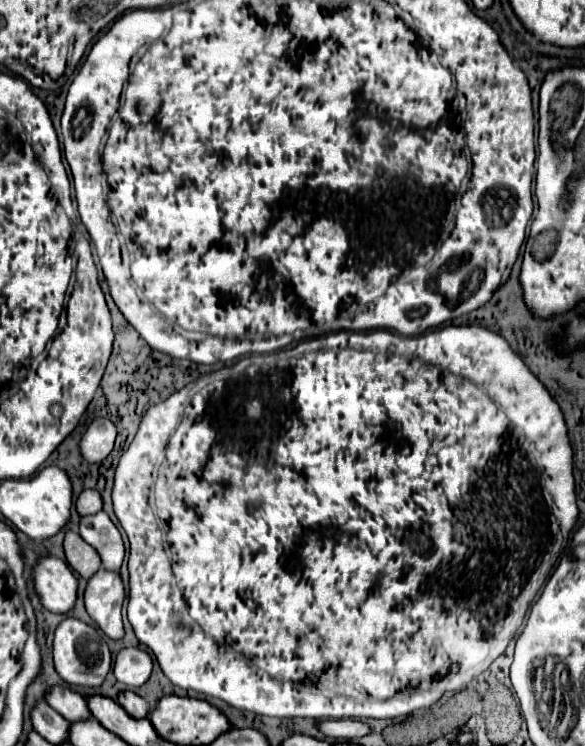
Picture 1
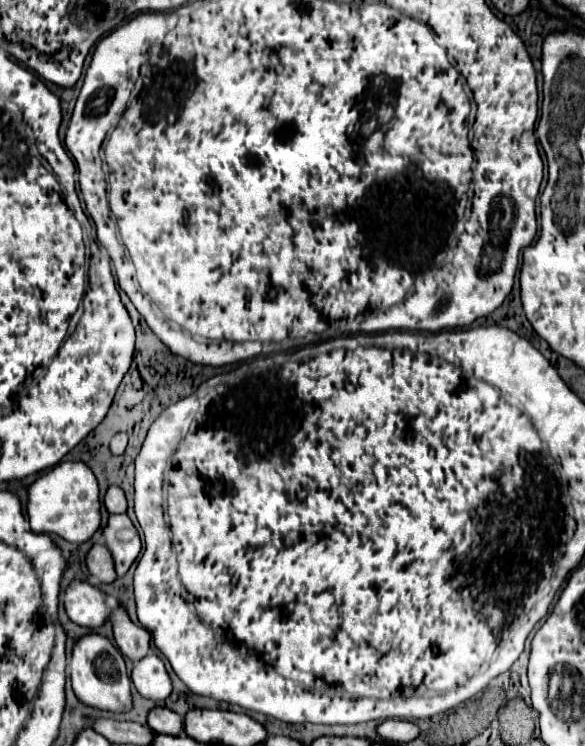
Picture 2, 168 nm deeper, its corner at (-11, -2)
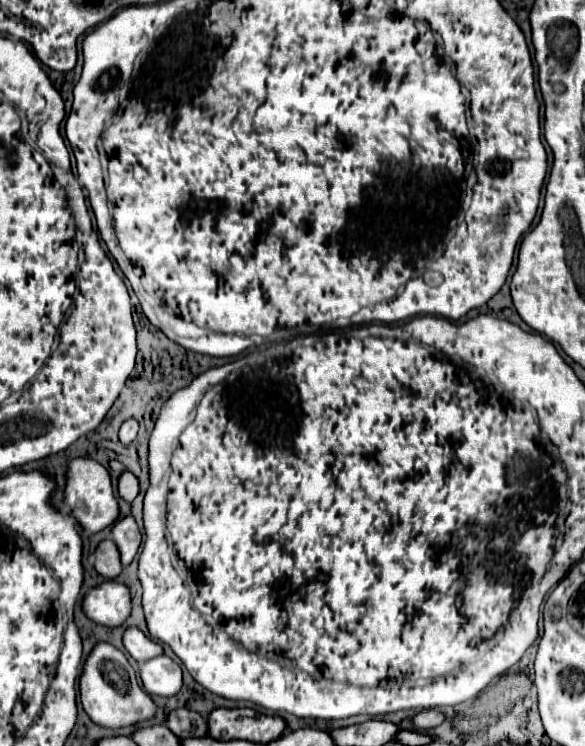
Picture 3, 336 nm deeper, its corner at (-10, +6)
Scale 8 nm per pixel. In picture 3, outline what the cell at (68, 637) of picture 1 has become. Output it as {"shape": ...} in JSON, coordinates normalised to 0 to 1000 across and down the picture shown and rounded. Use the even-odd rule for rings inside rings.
{"shape":[[[166,861],[142,887],[142,901],[135,906],[135,936],[142,952],[162,971],[179,976],[207,976],[265,957],[265,944],[258,933],[244,925],[231,898],[217,887],[214,877],[186,861]]]}

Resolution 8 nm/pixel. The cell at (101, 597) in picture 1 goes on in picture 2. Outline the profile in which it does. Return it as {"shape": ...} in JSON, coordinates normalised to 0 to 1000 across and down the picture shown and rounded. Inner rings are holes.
{"shape":[[[205,812],[195,815],[191,836],[198,866],[209,874],[209,879],[222,882],[226,887],[236,887],[256,874],[256,850],[246,842],[226,836],[212,815]]]}

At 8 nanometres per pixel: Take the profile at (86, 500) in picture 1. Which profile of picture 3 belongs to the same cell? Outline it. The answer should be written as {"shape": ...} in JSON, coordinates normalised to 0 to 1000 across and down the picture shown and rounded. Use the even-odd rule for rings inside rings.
{"shape":[[[210,633],[203,641],[203,649],[200,649],[200,660],[203,660],[203,668],[210,668],[214,673],[227,673],[231,665],[238,662],[234,641],[224,633]]]}

